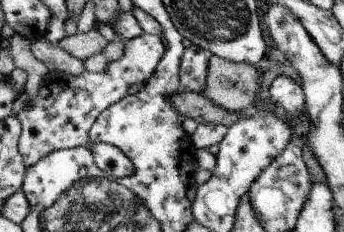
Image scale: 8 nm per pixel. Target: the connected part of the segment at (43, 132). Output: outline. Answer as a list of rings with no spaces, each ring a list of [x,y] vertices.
[[[142,33],[127,40],[124,56],[109,62],[105,71],[93,73],[84,71],[79,77],[56,74],[49,76],[41,86],[39,94],[28,104],[28,108],[17,115],[22,125],[18,150],[26,167],[34,166],[45,156],[61,149],[73,149],[92,144],[88,133],[103,114],[127,94],[132,84],[145,83],[156,72],[167,47],[159,35]]]

